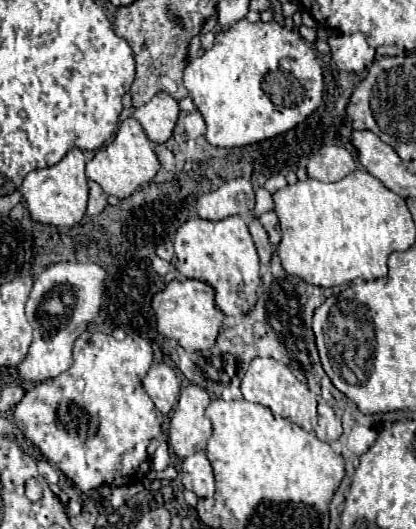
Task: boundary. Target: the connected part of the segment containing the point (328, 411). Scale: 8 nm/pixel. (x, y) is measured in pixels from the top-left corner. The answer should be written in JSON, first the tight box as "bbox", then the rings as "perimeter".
{"bbox":[314,401,342,441],"perimeter":[[[324,401],[318,403],[318,425],[314,427],[314,433],[324,441],[334,441],[342,435],[342,423],[336,417],[334,409],[328,407]]]}

